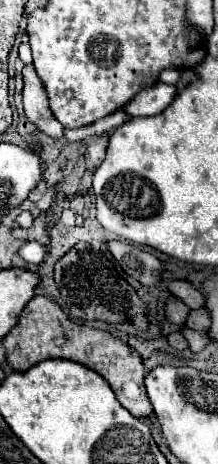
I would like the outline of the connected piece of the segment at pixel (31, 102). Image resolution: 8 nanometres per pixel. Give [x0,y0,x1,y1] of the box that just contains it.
[23,66,63,138]

